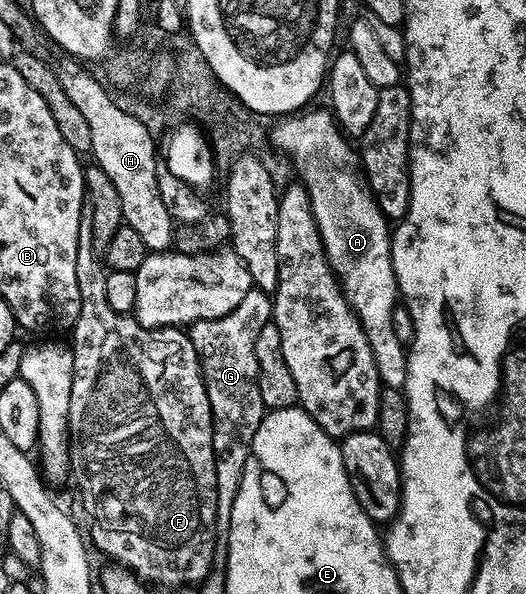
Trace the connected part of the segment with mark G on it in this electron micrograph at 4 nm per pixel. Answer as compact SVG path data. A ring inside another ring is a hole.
M254 287L246 299L242 299L242 303L230 311L230 315L196 321L186 329L200 360L204 386L210 399L218 491L216 532L220 535L227 534L230 527L230 511L242 483L246 459L252 453L252 440L266 412L260 394L260 372L258 359L254 355L254 339L258 339L258 331L273 320L273 304L273 298L265 290Z

